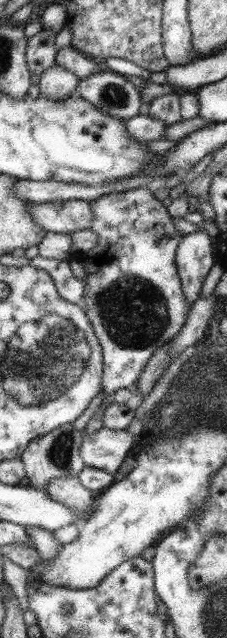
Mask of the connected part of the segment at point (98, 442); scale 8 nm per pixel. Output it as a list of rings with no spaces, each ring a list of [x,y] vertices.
[[[101,428],[95,434],[85,436],[85,442],[81,444],[81,458],[89,468],[115,474],[135,438],[137,436],[131,436],[129,430]]]

